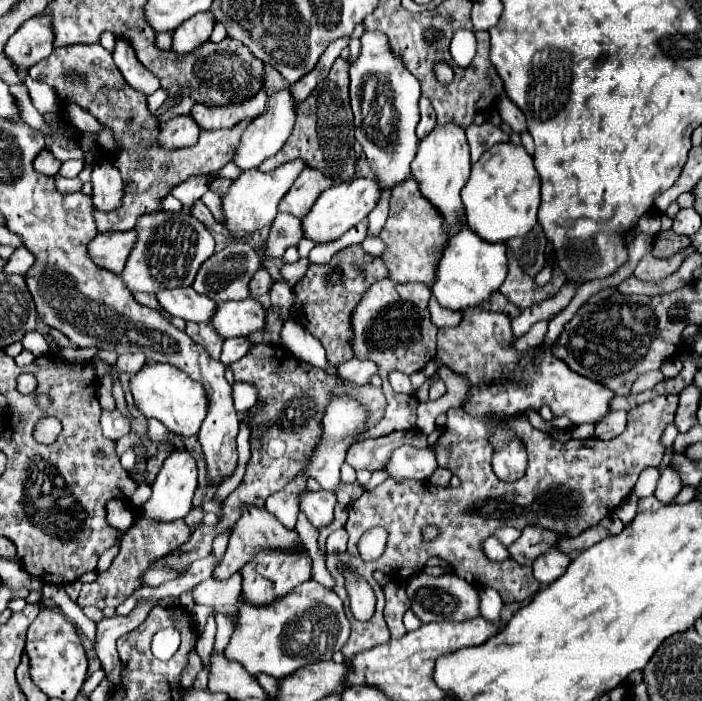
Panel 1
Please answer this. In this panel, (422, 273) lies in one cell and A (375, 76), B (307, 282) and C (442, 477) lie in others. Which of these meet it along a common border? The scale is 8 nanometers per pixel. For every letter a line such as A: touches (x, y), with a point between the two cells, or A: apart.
A: touches (401, 181)
B: touches (385, 266)
C: apart

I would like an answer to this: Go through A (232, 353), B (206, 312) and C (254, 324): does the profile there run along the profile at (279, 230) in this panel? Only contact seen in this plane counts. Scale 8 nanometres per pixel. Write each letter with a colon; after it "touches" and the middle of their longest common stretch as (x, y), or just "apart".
A: apart
B: apart
C: apart

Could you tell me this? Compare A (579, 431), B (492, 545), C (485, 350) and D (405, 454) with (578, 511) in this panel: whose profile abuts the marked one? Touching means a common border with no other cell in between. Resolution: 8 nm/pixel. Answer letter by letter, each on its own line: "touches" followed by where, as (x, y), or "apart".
A: touches (581, 439)
B: touches (484, 552)
C: touches (474, 414)
D: touches (408, 478)

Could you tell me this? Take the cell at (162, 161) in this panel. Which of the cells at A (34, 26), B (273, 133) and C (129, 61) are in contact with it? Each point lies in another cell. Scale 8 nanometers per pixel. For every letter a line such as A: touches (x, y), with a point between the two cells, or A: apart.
A: touches (41, 59)
B: touches (241, 137)
C: touches (124, 78)

